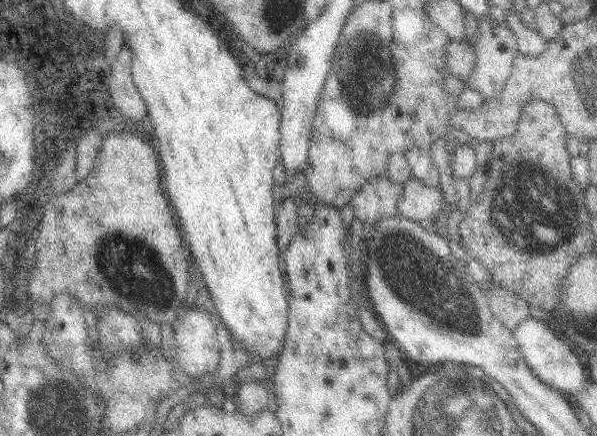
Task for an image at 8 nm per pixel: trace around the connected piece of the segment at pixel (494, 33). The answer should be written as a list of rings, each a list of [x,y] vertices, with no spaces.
[[[489,16],[477,19],[476,33],[473,35],[466,33],[462,41],[468,44],[474,52],[474,67],[468,75],[468,79],[464,79],[464,87],[480,92],[482,103],[497,100],[503,94],[513,70],[514,60],[519,56],[515,35],[506,23],[500,25],[499,22]]]

